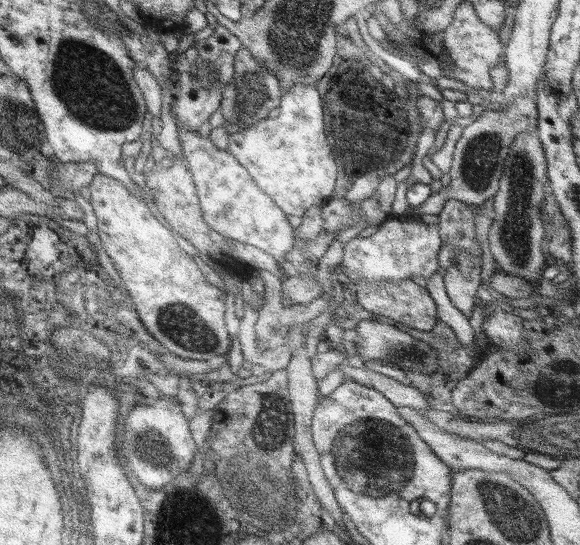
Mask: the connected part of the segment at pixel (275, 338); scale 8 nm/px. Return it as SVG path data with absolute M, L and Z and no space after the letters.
M261 269L256 271L263 279L264 290L263 304L254 322L254 340L263 342L267 349L283 345L290 326L310 321L327 310L329 302L333 302L333 297L321 294L318 299L295 309L281 298L281 282L275 275Z

